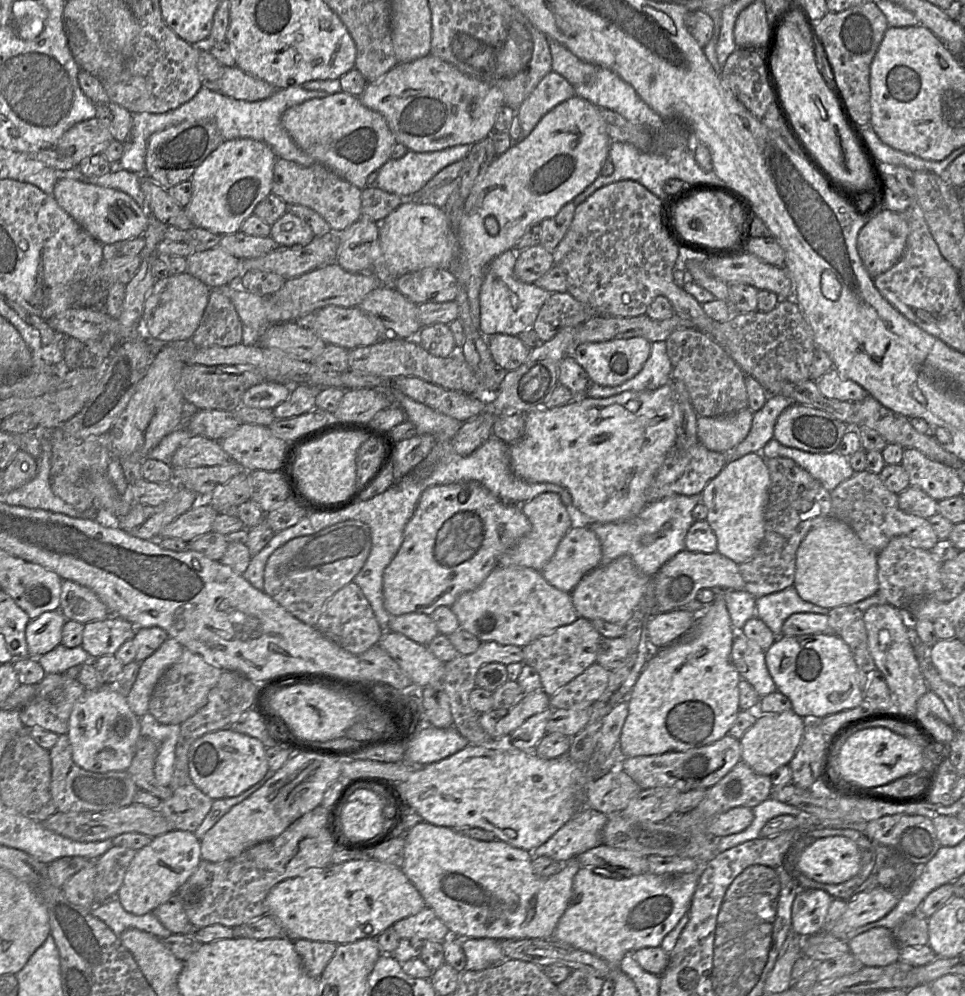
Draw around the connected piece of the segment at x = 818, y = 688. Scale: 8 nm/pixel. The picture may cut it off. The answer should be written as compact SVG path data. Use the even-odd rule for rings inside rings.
M834 633L781 636L765 651L765 661L777 691L787 696L792 710L805 721L822 718L855 708L864 700L864 692L858 685L858 668L848 644Z

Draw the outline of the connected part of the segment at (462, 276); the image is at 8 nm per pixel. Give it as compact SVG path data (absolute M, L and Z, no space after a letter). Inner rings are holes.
M575 95L547 112L527 137L514 142L506 152L496 156L477 179L464 201L458 231L451 228L443 208L416 198L406 198L379 225L377 257L371 272L386 284L399 276L425 268L451 269L466 290L472 320L479 329L480 289L491 261L503 252L513 249L529 225L541 223L545 218L555 216L564 204L572 201L600 175L601 166L608 157L612 142L606 130L601 108L603 107ZM489 216L498 222L499 232L496 235L490 235L485 228L485 219Z

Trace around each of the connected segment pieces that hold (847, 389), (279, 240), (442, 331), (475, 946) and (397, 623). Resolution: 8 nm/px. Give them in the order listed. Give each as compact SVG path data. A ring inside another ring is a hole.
M834 367L816 383L822 395L830 399L855 403L870 395L856 382L842 377Z
M286 211L271 225L270 236L278 246L305 246L315 237L311 227L302 219Z
M433 324L422 327L416 341L431 355L448 357L460 350L447 324Z
M456 937L466 956L467 970L483 970L493 965L499 965L507 959L501 948L499 939Z
M407 613L391 616L388 631L401 633L407 638L427 646L439 634L431 616L422 613Z

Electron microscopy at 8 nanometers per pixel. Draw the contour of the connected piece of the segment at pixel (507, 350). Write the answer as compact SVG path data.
M495 334L488 337L487 342L493 360L506 371L520 367L531 351L517 336Z

